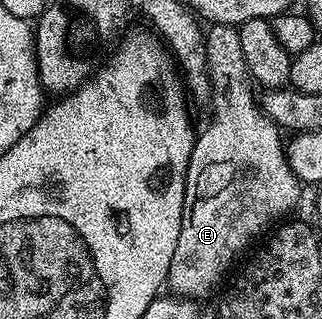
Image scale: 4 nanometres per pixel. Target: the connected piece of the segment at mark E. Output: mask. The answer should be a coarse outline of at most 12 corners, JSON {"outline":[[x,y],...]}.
{"outline":[[238,28],[204,38],[174,296],[205,299],[301,183]]}

